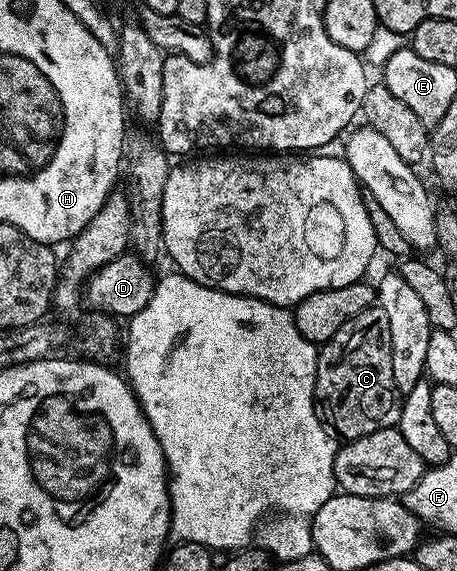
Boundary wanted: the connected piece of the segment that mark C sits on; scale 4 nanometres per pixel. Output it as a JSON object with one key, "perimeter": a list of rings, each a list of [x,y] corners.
{"perimeter":[[[375,305],[356,313],[352,321],[344,321],[336,329],[336,337],[321,344],[314,402],[322,422],[342,441],[398,426],[402,399],[394,387],[392,333],[388,329],[388,313],[382,307]]]}

